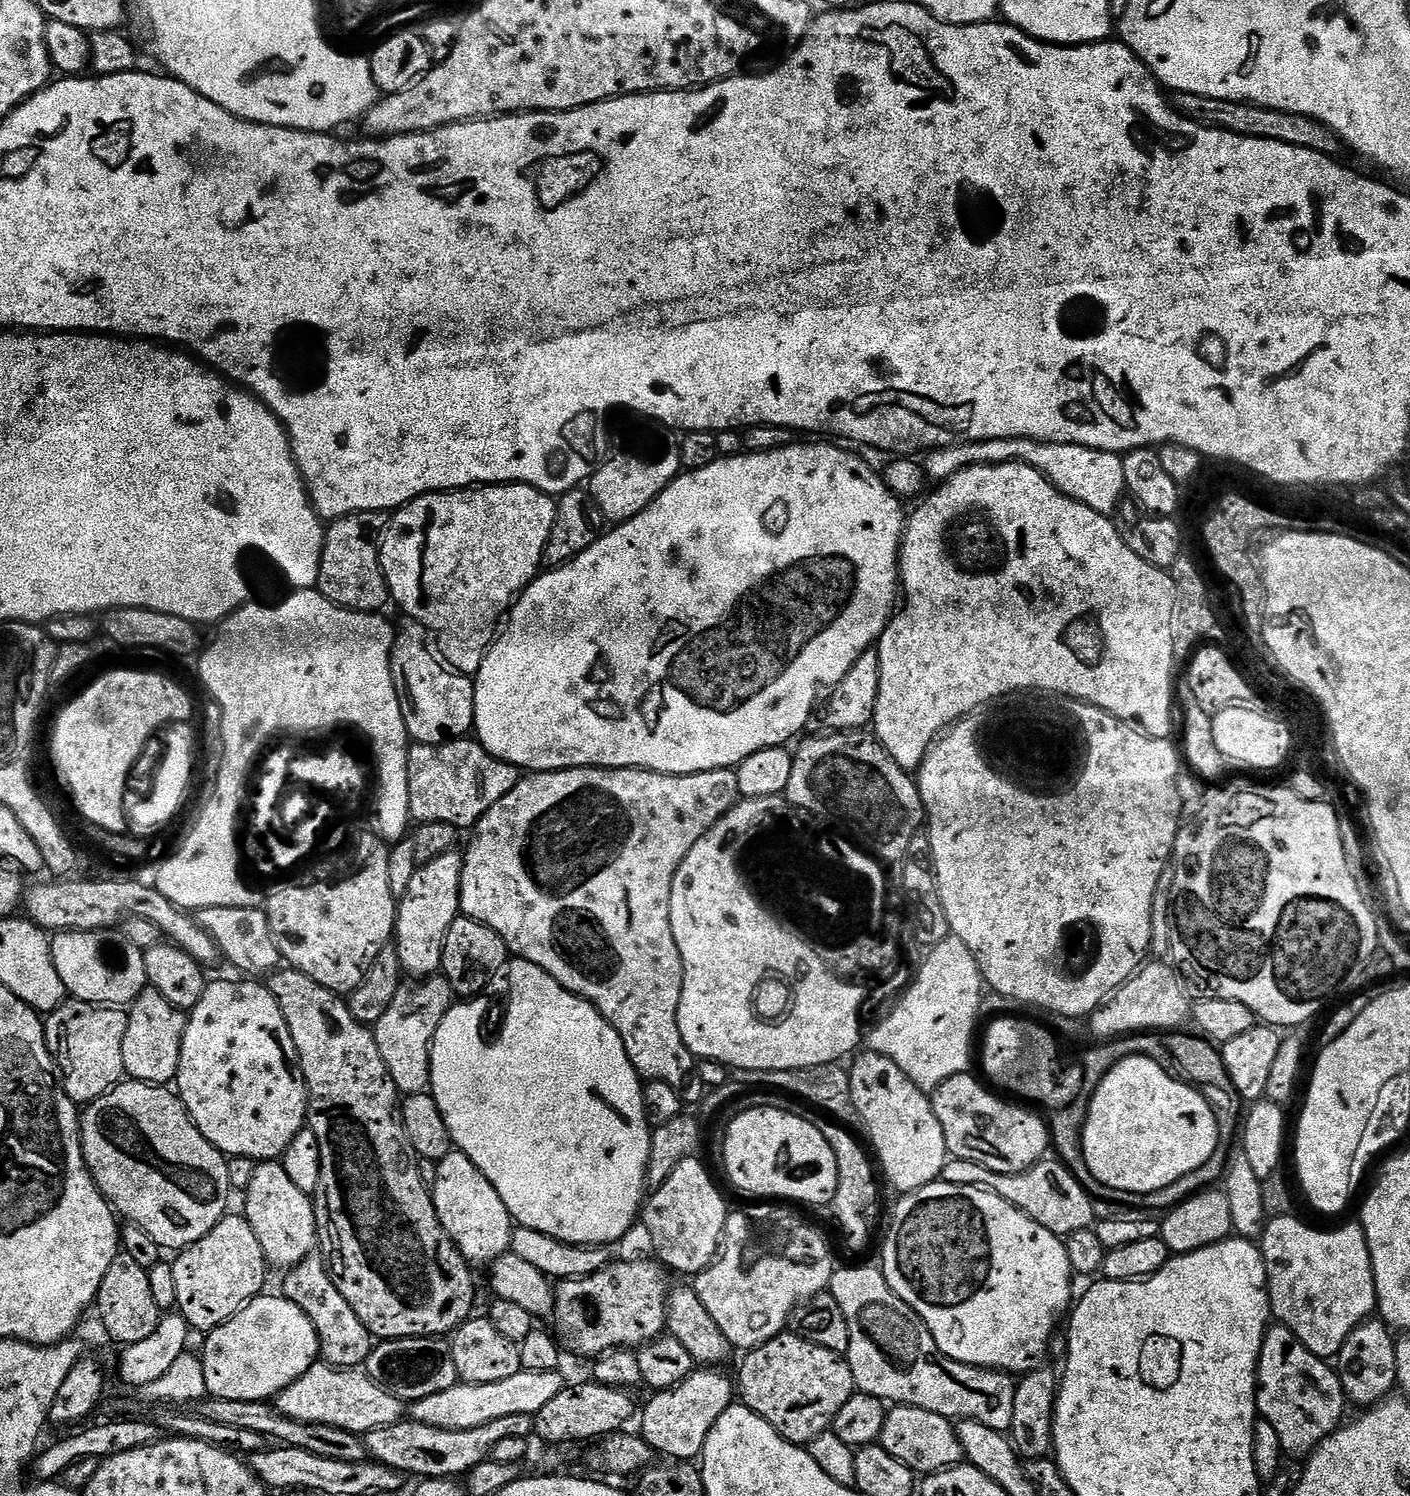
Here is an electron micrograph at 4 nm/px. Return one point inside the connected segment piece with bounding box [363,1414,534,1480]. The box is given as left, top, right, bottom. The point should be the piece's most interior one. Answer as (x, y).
(429, 1452)

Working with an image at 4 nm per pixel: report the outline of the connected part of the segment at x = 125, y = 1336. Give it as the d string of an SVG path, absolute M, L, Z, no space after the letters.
M123 1254L110 1262L110 1270L106 1270L106 1278L102 1278L102 1286L96 1295L94 1312L100 1315L100 1324L104 1332L119 1346L145 1341L158 1329L162 1317L162 1309L154 1302L154 1293L150 1290L148 1269L138 1266L134 1258Z

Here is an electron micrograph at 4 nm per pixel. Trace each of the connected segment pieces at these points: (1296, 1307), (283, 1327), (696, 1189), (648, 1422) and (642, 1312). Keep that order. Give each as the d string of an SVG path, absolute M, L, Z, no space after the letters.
M1289 1214L1269 1219L1262 1233L1262 1251L1268 1275L1268 1301L1275 1323L1289 1328L1298 1342L1306 1346L1306 1350L1321 1358L1335 1358L1342 1350L1342 1342L1346 1342L1353 1330L1377 1311L1376 1283L1368 1243L1359 1223L1353 1222L1345 1228L1323 1232L1320 1228L1307 1228L1294 1217Z
M283 1294L268 1295L257 1296L241 1312L203 1337L202 1359L209 1397L238 1402L271 1401L321 1359L314 1322Z
M697 1158L678 1162L678 1170L666 1178L662 1190L651 1193L642 1208L642 1224L652 1239L655 1259L665 1269L685 1272L688 1278L698 1272L705 1272L716 1259L724 1238L726 1218L730 1205L716 1189L708 1168Z
M700 1368L684 1379L680 1384L672 1389L665 1389L655 1393L655 1396L640 1414L640 1436L647 1444L653 1448L655 1453L666 1455L663 1457L688 1462L697 1459L704 1450L706 1438L710 1430L713 1429L715 1422L725 1413L725 1410L734 1402L734 1384L728 1377L724 1376L723 1371L714 1368Z
M624 1260L621 1264L612 1262L607 1268L595 1272L592 1276L581 1280L561 1280L555 1285L554 1321L556 1320L557 1328L555 1331L567 1351L569 1348L576 1356L599 1358L616 1348L639 1350L661 1336L668 1323L670 1283L668 1284L667 1278L664 1277L665 1269L659 1263L649 1260Z

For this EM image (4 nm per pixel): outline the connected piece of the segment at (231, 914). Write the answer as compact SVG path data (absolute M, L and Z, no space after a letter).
M239 904L210 906L199 909L194 916L194 919L202 926L202 930L206 930L206 934L210 934L210 938L214 938L221 957L225 961L229 960L240 971L237 973L248 978L267 977L277 971L282 964L278 942L274 942L274 934L270 930L268 913L263 907L256 907L260 906L241 906Z

